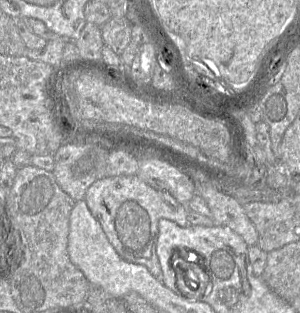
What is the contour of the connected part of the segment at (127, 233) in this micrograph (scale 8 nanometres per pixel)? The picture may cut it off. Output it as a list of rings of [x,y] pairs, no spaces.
[[[137,175],[101,178],[88,188],[84,201],[91,214],[101,224],[118,255],[129,263],[145,266],[162,282],[163,274],[156,254],[158,221],[167,219],[180,227],[190,226],[187,220],[187,205],[180,205],[171,198],[165,198]]]

